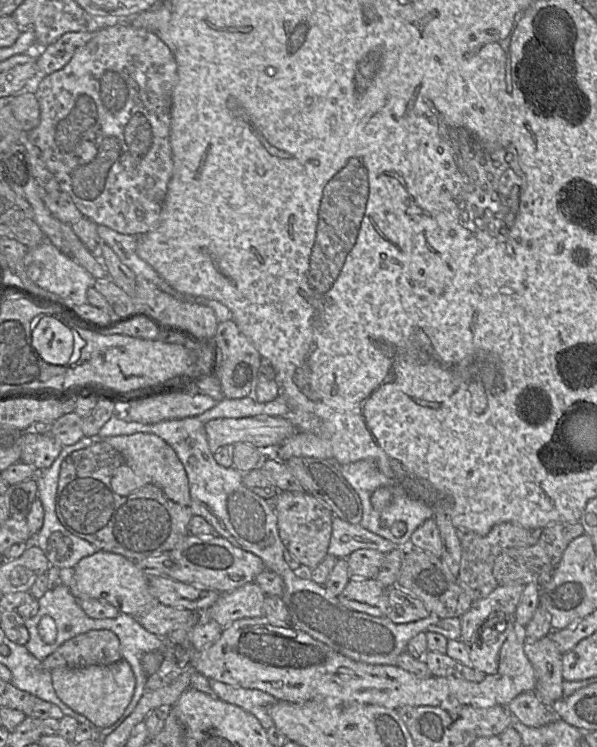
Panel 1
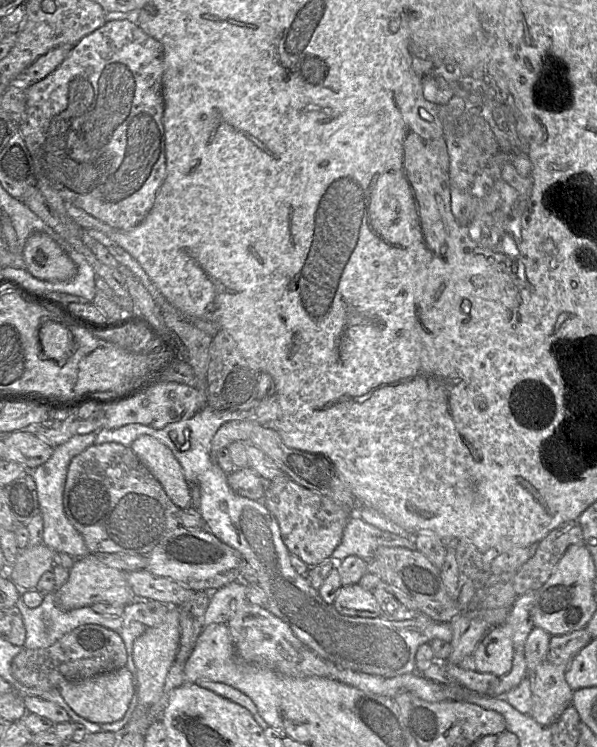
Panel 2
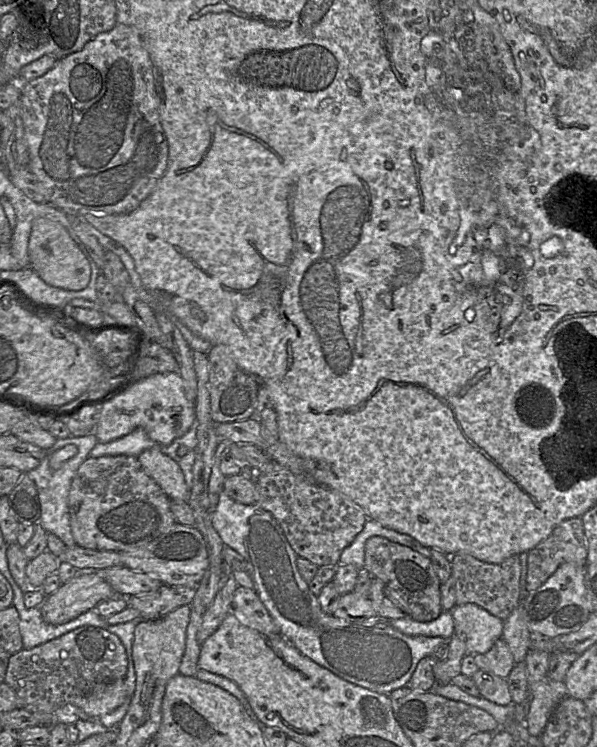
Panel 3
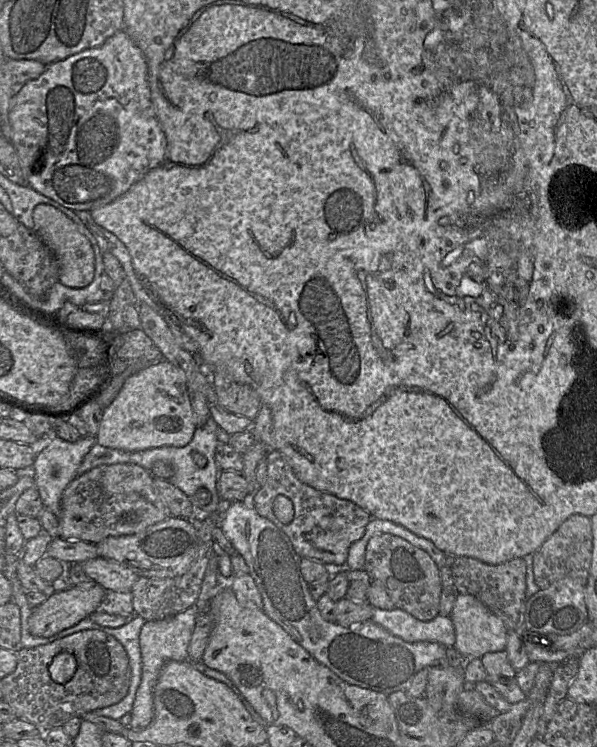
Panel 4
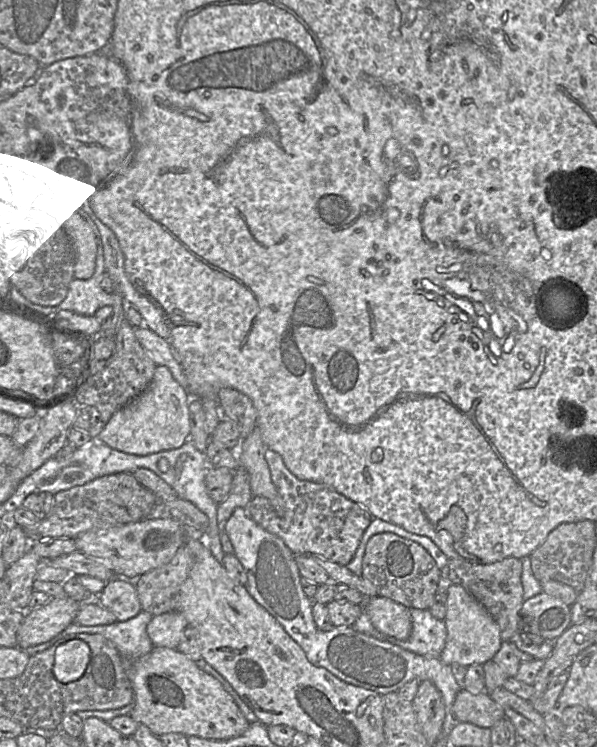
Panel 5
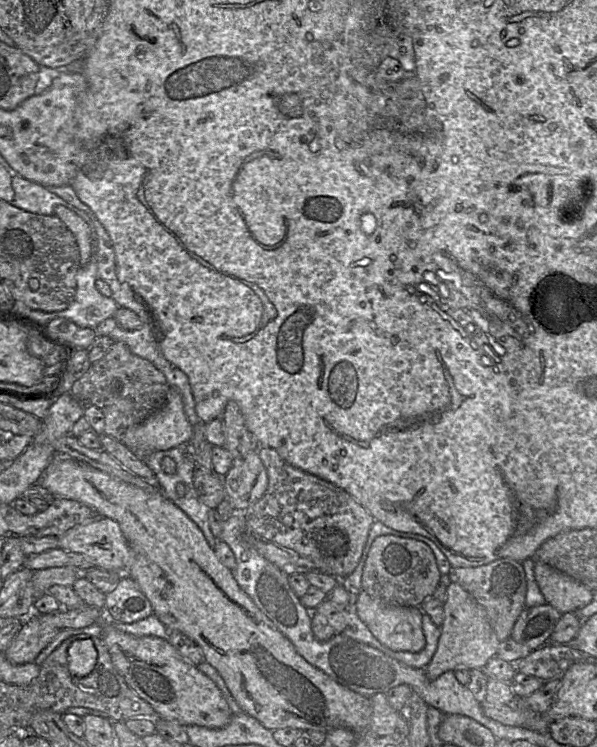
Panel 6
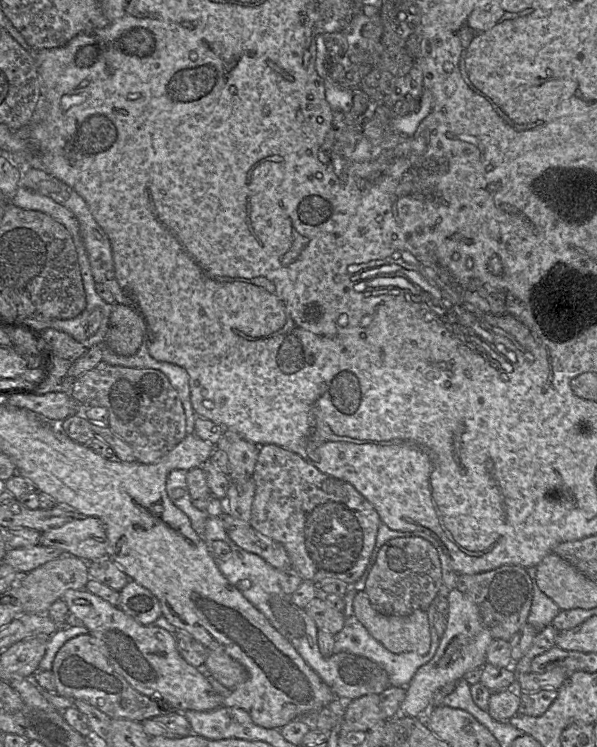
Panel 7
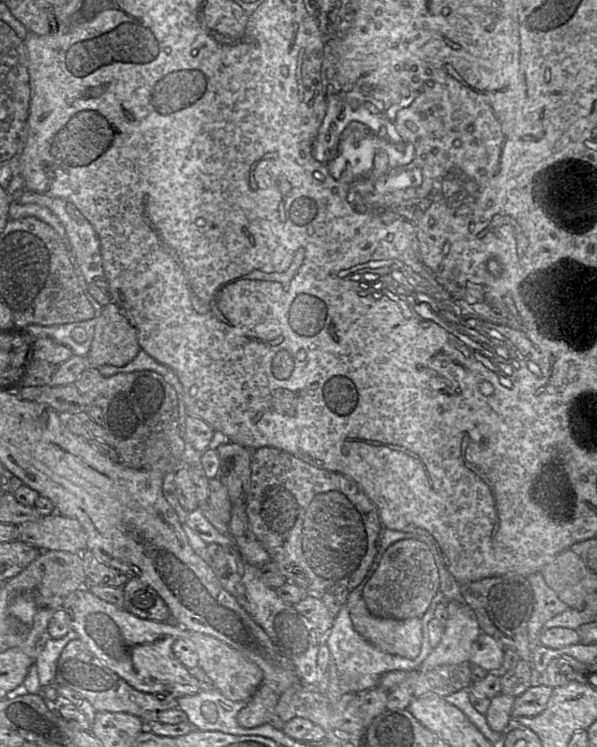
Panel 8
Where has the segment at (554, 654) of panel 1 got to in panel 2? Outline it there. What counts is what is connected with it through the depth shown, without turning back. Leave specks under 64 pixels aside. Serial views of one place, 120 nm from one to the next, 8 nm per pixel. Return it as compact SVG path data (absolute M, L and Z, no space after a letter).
M547 659L528 675L532 692L529 715L542 726L551 726L571 705L573 690L565 680L565 671Z

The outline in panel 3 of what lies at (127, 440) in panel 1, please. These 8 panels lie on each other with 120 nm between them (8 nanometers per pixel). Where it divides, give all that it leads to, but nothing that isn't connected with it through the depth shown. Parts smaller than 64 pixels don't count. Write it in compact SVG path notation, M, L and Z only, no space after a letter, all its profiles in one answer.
M149 448L138 455L144 471L171 500L188 501L189 491L179 465L160 449Z

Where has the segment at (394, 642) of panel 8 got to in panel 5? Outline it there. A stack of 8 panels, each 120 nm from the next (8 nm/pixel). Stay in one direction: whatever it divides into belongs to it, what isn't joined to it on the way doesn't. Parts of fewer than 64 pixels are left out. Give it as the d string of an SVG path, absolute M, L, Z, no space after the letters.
M375 596L366 598L365 611L375 629L383 634L406 640L412 631L409 608L389 598Z

